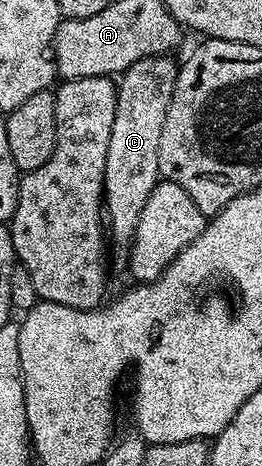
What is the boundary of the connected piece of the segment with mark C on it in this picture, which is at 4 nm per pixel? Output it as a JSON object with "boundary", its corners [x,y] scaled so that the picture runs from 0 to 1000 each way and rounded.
{"boundary":[[[565,118],[481,152],[466,152],[447,178],[447,223],[439,260],[424,268],[424,311],[408,311],[408,354],[401,356],[401,423],[393,429],[393,470],[408,481],[408,504],[447,524],[427,524],[424,547],[462,560],[492,554],[492,524],[515,509],[515,483],[531,483],[531,457],[561,440],[576,406],[607,388],[607,294],[622,294],[622,260],[637,260],[637,234],[668,200],[668,174],[683,150],[679,137],[656,135],[645,118]]]}

